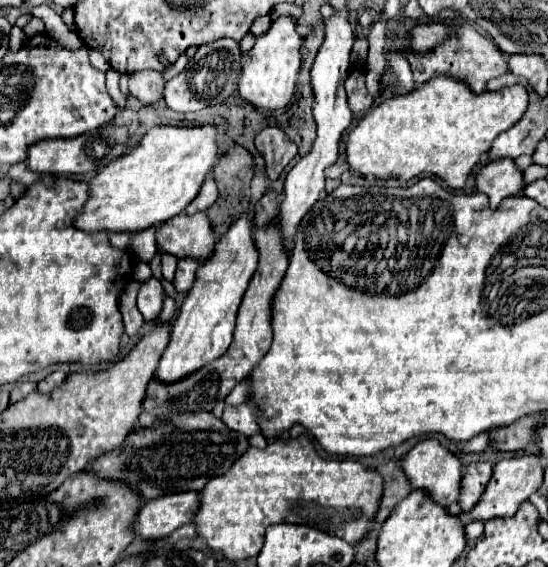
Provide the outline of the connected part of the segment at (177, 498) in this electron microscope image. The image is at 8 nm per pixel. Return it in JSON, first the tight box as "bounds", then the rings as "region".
{"bounds":[133,492,199,540],"region":[[[197,492],[165,494],[157,500],[141,504],[137,512],[137,524],[133,524],[135,536],[143,540],[159,540],[183,524],[189,524],[199,508]]]}

